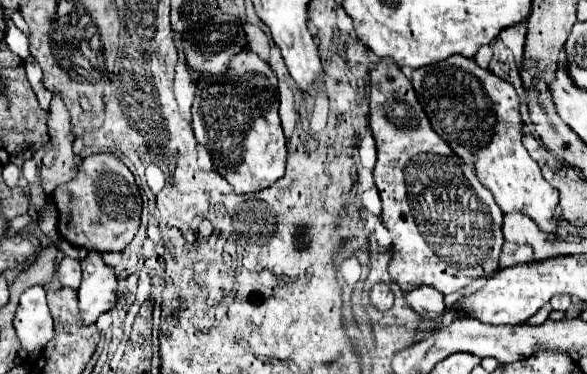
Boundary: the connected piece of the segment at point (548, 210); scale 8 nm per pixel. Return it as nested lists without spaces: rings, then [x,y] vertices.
[[[452,55],[436,65],[416,69],[412,85],[432,129],[436,129],[464,163],[476,167],[480,183],[492,191],[496,205],[504,213],[520,211],[528,215],[546,239],[554,241],[560,221],[556,215],[558,191],[544,181],[538,163],[532,161],[522,143],[524,121],[520,115],[520,97],[514,87],[462,55]]]

